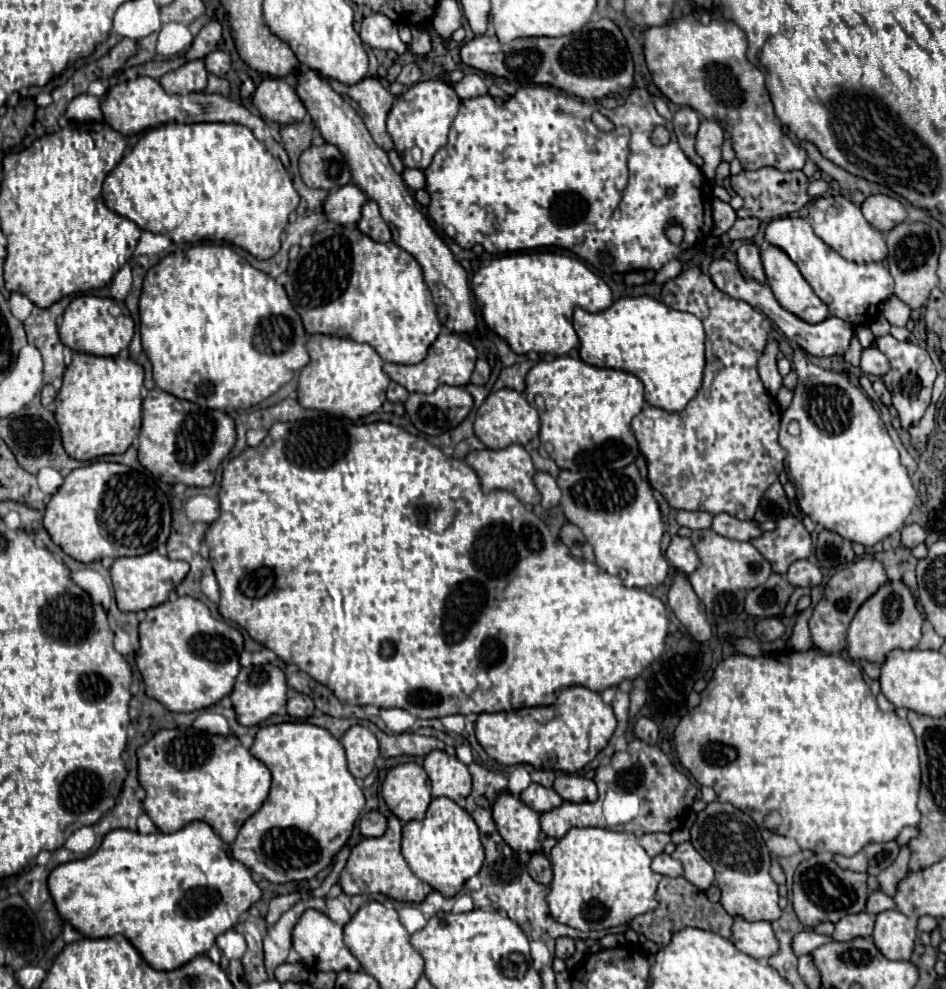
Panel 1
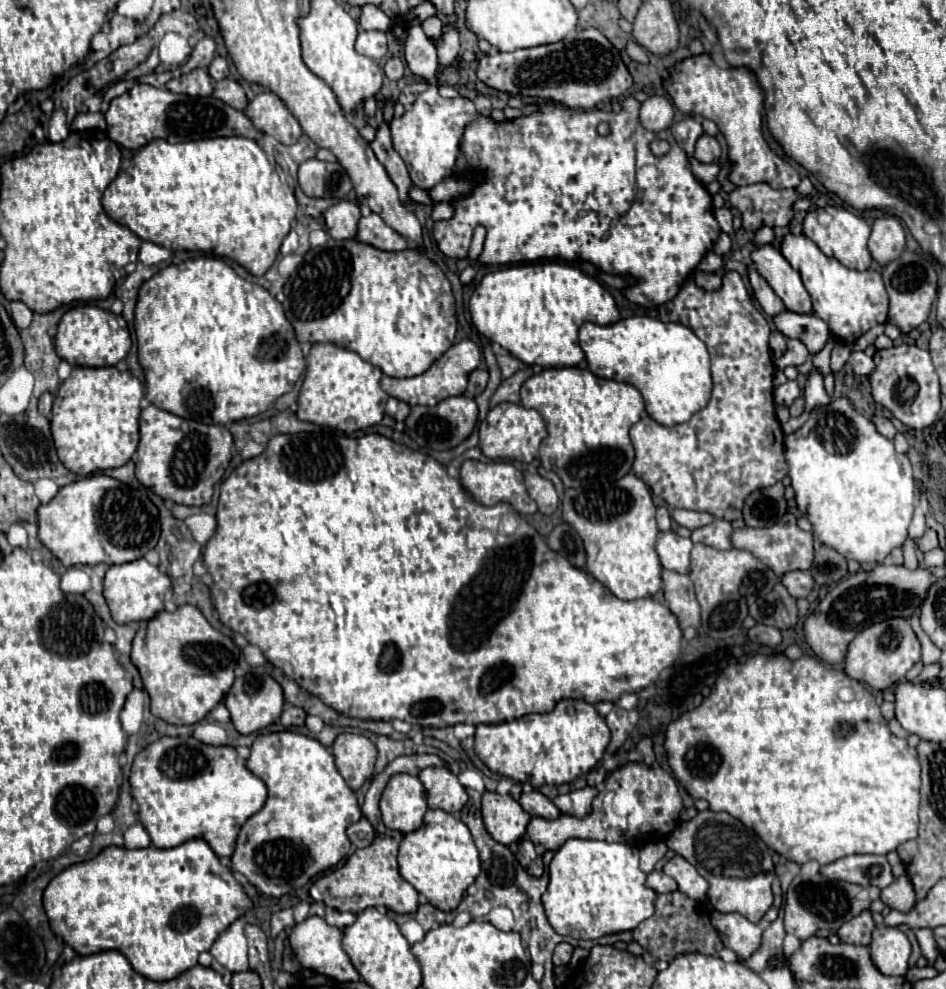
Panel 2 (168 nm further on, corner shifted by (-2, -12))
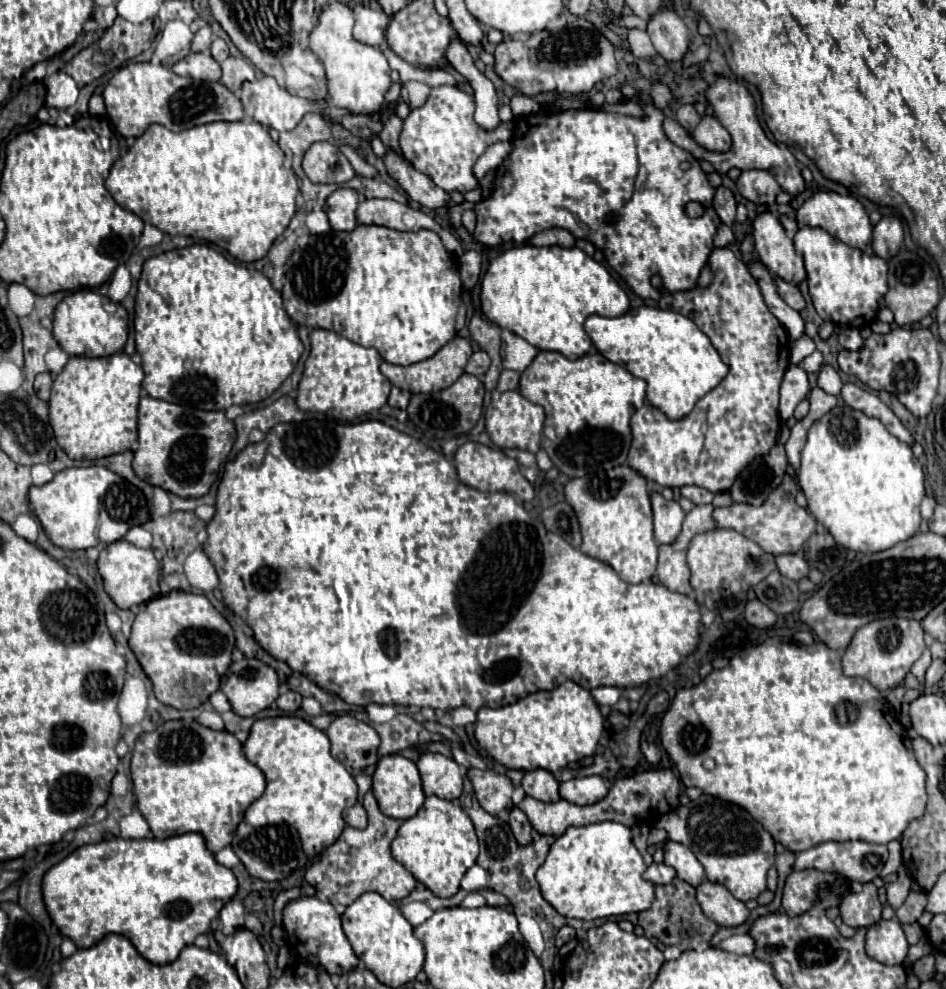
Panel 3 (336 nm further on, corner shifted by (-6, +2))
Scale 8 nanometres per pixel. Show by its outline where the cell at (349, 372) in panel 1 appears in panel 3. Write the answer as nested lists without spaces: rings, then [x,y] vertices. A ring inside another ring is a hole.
[[[332,330],[310,332],[312,350],[304,364],[304,374],[298,386],[296,404],[300,410],[326,412],[338,420],[352,422],[354,418],[378,410],[386,404],[390,394],[390,382],[380,372],[382,358],[374,348],[364,348]]]

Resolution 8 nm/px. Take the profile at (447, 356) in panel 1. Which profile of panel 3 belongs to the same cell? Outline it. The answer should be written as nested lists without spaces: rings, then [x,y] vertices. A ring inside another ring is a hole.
[[[456,336],[454,340],[450,340],[444,348],[440,348],[432,358],[428,360],[422,360],[422,362],[416,362],[416,364],[410,364],[410,366],[396,366],[396,364],[388,364],[388,362],[382,362],[380,364],[380,372],[398,388],[402,390],[408,390],[408,392],[432,392],[432,390],[442,390],[442,388],[448,388],[450,384],[454,384],[454,380],[458,380],[462,374],[464,374],[464,368],[466,368],[466,362],[468,358],[472,356],[472,344],[470,340],[466,338],[460,338]]]

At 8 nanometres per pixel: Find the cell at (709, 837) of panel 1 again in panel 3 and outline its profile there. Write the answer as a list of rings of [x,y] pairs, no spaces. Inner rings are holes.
[[[702,794],[688,806],[680,806],[658,820],[658,828],[668,832],[668,838],[688,846],[706,870],[710,882],[718,882],[742,902],[758,898],[766,886],[766,874],[774,866],[774,840],[744,808],[720,798]]]

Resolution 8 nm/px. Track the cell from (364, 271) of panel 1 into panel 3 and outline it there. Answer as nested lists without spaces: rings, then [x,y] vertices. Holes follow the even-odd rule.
[[[356,226],[352,232],[328,232],[324,236],[310,236],[308,244],[292,254],[292,264],[286,268],[286,276],[284,276],[282,298],[284,298],[284,308],[286,308],[288,316],[298,326],[334,330],[336,334],[340,334],[340,336],[344,336],[344,338],[348,338],[348,340],[352,340],[360,346],[376,348],[380,352],[380,356],[390,364],[408,366],[408,364],[422,362],[422,360],[434,356],[446,342],[450,342],[456,336],[454,324],[456,324],[456,312],[462,304],[460,292],[462,292],[462,282],[460,282],[456,260],[446,252],[446,248],[444,248],[442,240],[438,238],[438,234],[434,234],[430,230],[398,232],[398,230],[390,230],[390,228],[384,228],[384,226]]]

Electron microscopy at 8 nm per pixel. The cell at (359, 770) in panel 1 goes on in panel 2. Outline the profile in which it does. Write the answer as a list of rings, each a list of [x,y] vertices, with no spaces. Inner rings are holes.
[[[340,734],[332,744],[336,768],[352,790],[358,790],[374,774],[376,746],[362,734]]]

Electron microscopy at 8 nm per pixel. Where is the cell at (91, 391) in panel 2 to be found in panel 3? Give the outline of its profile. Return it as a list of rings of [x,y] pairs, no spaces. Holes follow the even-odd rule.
[[[126,352],[106,358],[72,356],[54,378],[50,394],[50,426],[58,446],[72,460],[96,460],[120,454],[138,440],[138,402],[144,370]]]

